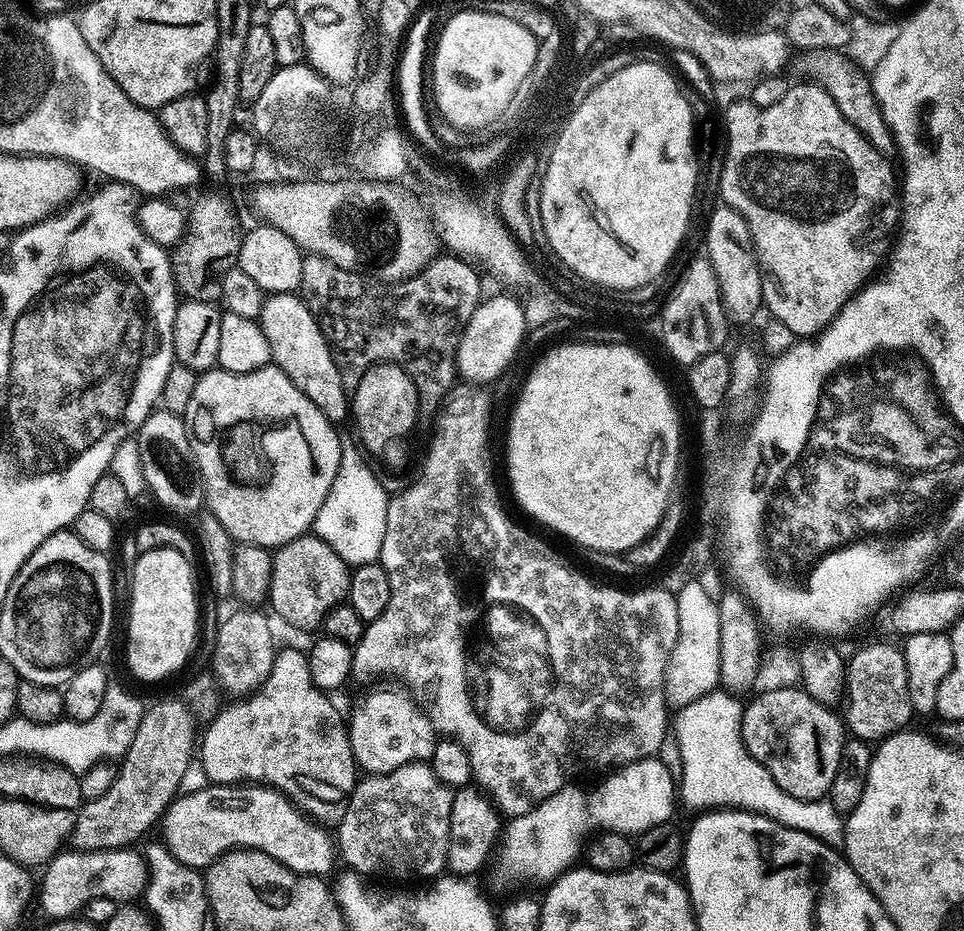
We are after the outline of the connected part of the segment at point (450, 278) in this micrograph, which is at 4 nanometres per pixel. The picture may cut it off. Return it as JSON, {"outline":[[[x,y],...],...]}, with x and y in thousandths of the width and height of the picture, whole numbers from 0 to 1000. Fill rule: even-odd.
{"outline":[[[460,274],[453,279],[445,278],[433,296],[413,301],[410,305],[399,305],[371,292],[357,290],[355,286],[346,286],[346,281],[336,275],[315,275],[310,317],[322,337],[326,337],[334,359],[340,365],[349,392],[353,394],[357,391],[356,396],[361,395],[361,408],[365,408],[365,400],[373,400],[373,395],[412,391],[427,407],[437,439],[452,440],[464,431],[466,421],[475,408],[473,377],[492,333],[500,325],[500,317],[498,318],[499,293],[476,275]]]}

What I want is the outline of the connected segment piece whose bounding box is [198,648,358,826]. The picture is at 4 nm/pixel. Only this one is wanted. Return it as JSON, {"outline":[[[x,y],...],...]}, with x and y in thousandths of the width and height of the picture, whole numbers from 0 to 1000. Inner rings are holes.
{"outline":[[[299,696],[287,699],[280,724],[265,743],[254,747],[246,756],[233,755],[228,766],[215,774],[205,799],[205,817],[220,842],[260,840],[294,851],[312,872],[337,886],[352,886],[361,859],[370,844],[371,822],[361,796],[358,774],[336,743],[322,728],[320,706],[314,699]]]}

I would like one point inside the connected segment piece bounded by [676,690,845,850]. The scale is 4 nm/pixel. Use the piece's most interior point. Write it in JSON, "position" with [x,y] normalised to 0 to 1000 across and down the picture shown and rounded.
{"position":[746,829]}

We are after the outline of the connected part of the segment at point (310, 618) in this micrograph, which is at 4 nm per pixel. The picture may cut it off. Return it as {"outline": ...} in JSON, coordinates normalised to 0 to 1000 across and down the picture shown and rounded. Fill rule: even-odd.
{"outline":[[[316,574],[285,590],[282,612],[278,615],[277,648],[299,670],[307,675],[331,676],[336,661],[361,639],[363,608],[337,580]]]}

